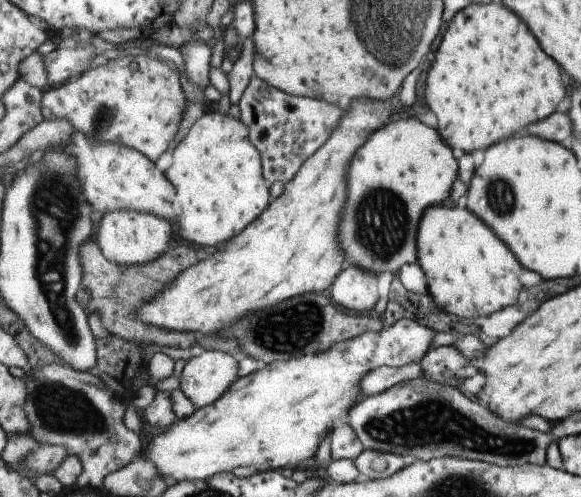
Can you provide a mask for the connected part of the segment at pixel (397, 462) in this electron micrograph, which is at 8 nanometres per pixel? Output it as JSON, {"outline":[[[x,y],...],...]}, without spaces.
{"outline":[[[366,449],[354,461],[361,477],[369,480],[389,478],[407,466],[403,455],[373,449]]]}

